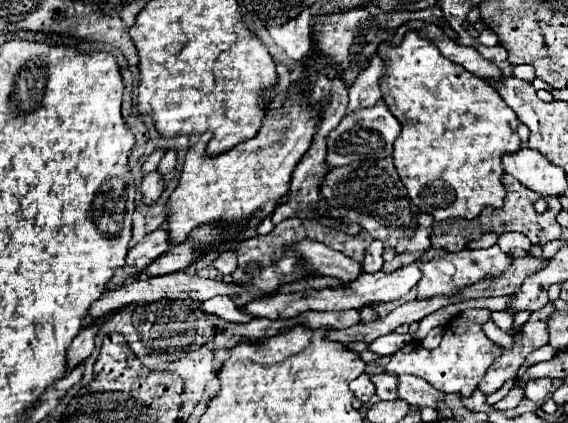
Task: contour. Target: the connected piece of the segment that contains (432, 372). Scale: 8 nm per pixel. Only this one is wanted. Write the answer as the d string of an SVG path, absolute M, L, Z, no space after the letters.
M464 310L454 320L448 322L444 338L438 348L426 350L416 342L410 342L398 350L386 366L386 374L412 374L424 378L440 392L452 392L462 398L472 396L478 382L484 378L488 366L502 354L502 346L486 338L482 324L490 320L490 310Z

